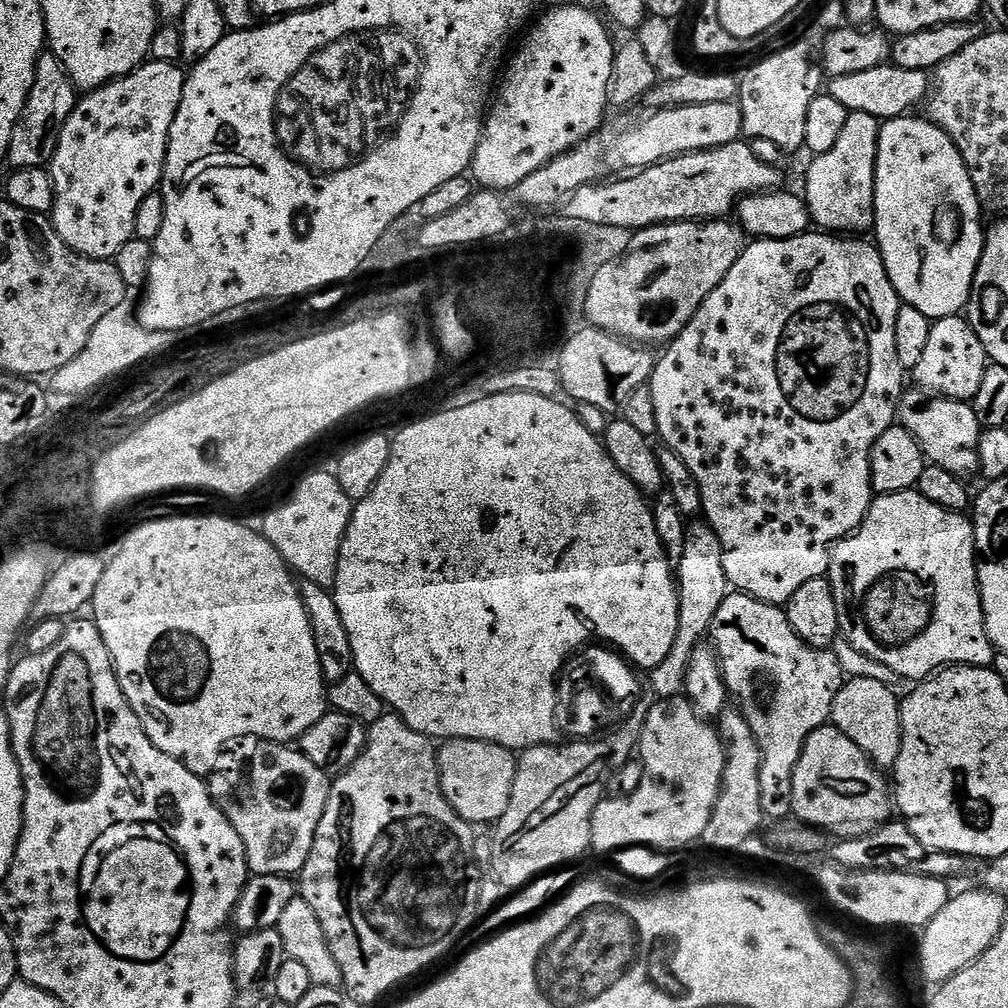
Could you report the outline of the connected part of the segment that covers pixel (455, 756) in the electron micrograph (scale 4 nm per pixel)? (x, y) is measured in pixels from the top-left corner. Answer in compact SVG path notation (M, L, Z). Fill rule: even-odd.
M449 740L439 749L438 763L444 796L467 824L492 826L506 814L518 763L513 749L485 740Z

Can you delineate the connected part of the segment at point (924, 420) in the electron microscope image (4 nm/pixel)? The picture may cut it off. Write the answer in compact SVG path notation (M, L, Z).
M912 386L900 397L898 424L918 442L927 463L942 466L942 470L950 470L950 474L962 481L979 473L978 442L982 429L978 418L974 418L971 403L952 400L949 396L938 396L935 392L926 392L919 386Z

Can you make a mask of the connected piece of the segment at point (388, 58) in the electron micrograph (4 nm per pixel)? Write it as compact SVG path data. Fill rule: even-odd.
M400 30L351 32L327 44L291 76L276 97L276 137L281 148L320 174L341 172L355 164L400 123L421 67L419 47ZM292 119L296 125L288 124Z

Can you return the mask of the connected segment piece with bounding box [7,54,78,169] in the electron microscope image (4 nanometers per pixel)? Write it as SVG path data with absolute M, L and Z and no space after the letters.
M42 54L36 63L34 86L30 86L30 94L26 98L26 106L14 126L14 134L10 134L7 163L13 169L42 168L51 165L58 138L66 118L74 110L78 99L78 89L68 77L59 58L51 54Z

